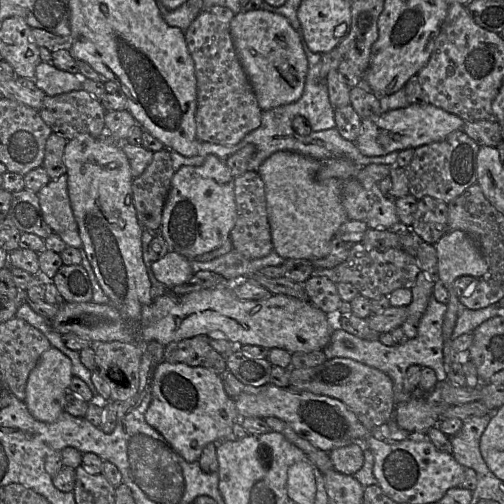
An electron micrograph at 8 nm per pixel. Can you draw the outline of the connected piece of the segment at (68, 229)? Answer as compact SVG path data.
M67 175L51 179L37 195L43 217L53 232L58 234L67 246L82 249L82 240L68 195Z

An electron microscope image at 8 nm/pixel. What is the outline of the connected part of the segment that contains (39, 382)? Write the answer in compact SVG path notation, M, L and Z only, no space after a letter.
M52 346L41 355L29 374L24 400L30 414L36 420L45 423L57 421L64 412L65 397L73 376L71 360L58 348Z

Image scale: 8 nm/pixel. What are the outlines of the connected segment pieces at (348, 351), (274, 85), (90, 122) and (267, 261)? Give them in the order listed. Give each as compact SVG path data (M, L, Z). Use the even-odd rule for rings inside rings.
M433 296L429 298L427 308L419 320L417 335L413 339L406 339L394 346L385 346L377 340L370 341L358 338L345 330L335 329L329 344L323 349L327 359L349 358L366 366L378 369L387 374L393 382L395 408L397 404L422 397L419 387L413 391L405 391L404 376L411 365L431 368L439 382L447 381L447 374L443 363L443 333L442 324L447 311L447 304L438 302Z
M253 9L235 14L229 25L237 56L261 110L299 100L305 87L308 60L300 36L289 20L278 13Z
M84 89L46 95L39 110L51 130L68 141L83 133L95 138L110 138L105 126L106 112L100 100Z
M232 250L211 261L199 262L191 260L191 267L194 273L205 270L217 273L228 280L240 280L260 272L264 267L279 266L284 262L285 259L273 250L267 256L256 259L246 258Z

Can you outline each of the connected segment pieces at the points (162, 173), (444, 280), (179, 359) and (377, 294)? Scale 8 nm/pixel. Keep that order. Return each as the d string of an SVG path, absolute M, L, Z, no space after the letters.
M164 148L154 152L151 163L140 176L133 179L133 202L137 219L143 229L146 228L150 231L159 230L162 221L163 208L169 193L174 172L170 150Z
M446 232L436 243L439 282L447 289L449 297L454 281L461 276L485 278L489 265L474 240L465 232Z
M206 335L167 344L164 348L164 360L169 363L184 363L191 367L204 367L218 375L227 369L225 356L209 344Z
M355 243L350 246L349 255L344 262L333 268L314 268L311 276L326 277L335 284L349 283L361 296L372 300L388 297L399 288L411 289L420 272L416 258L401 248L380 251L367 248L363 243Z

